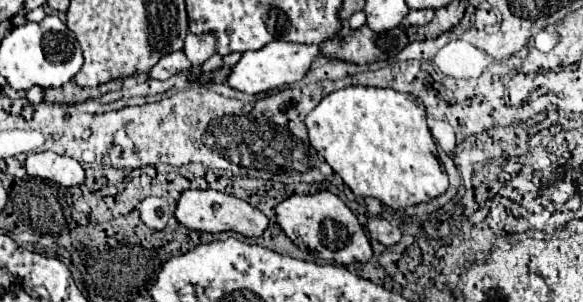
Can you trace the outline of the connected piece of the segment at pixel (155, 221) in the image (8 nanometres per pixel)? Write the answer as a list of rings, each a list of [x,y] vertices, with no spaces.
[[[145,198],[139,204],[139,212],[141,212],[141,220],[153,228],[153,230],[163,230],[167,226],[167,220],[171,216],[169,204],[165,198]]]

